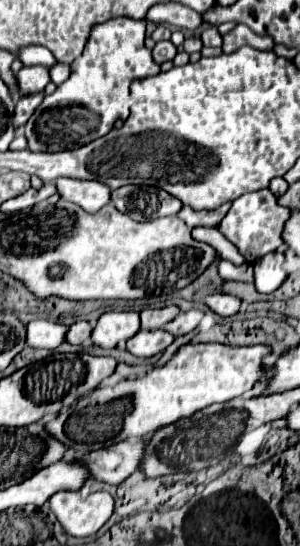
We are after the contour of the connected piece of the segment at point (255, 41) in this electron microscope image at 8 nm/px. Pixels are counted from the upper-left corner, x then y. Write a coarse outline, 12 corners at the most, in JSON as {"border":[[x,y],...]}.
{"border":[[238,24],[224,36],[224,52],[242,46],[274,48],[272,38],[260,36]]}

